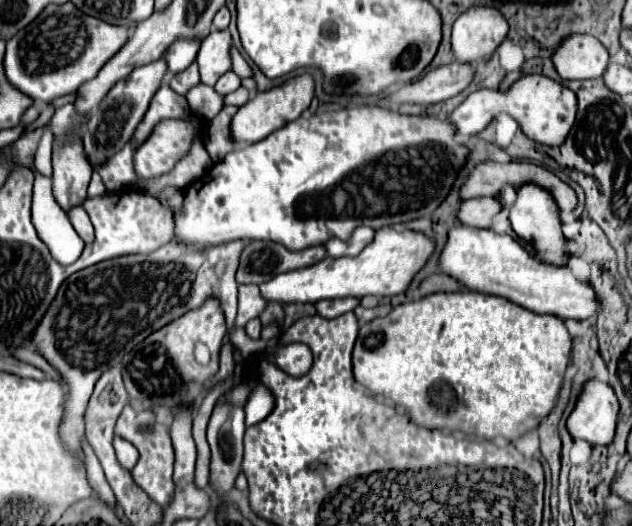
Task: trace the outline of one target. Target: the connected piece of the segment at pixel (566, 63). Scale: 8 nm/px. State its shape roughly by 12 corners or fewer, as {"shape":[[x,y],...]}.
{"shape":[[571,35],[553,55],[565,81],[597,79],[609,53],[591,35]]}

